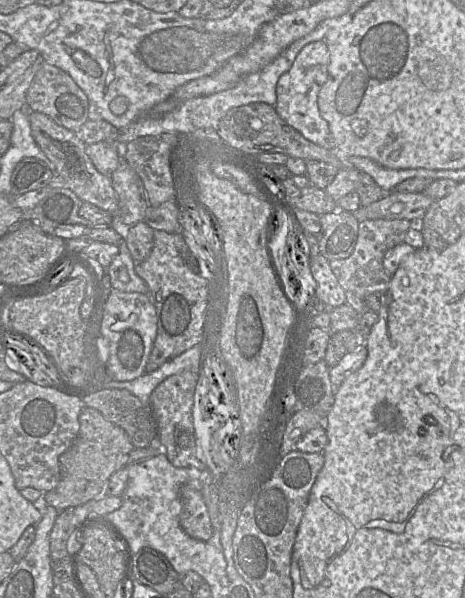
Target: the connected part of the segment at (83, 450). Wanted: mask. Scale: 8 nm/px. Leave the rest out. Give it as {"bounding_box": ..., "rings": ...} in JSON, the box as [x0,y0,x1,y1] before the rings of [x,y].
{"bounding_box":[43,406,134,511],"rings":[[[85,406],[80,415],[79,415],[79,424],[80,424],[80,429],[79,429],[79,433],[75,439],[75,441],[73,442],[73,444],[59,457],[59,465],[61,468],[61,479],[58,483],[58,485],[53,489],[50,490],[48,492],[45,492],[43,494],[43,500],[45,502],[45,504],[54,507],[56,510],[58,511],[62,511],[64,509],[68,509],[68,508],[74,508],[76,506],[79,506],[81,504],[84,504],[88,501],[91,501],[93,499],[97,499],[100,496],[108,496],[108,495],[103,495],[103,488],[104,485],[106,484],[106,482],[109,480],[109,478],[111,477],[111,475],[118,471],[119,469],[127,466],[128,464],[128,458],[129,458],[129,454],[130,452],[134,449],[133,444],[131,443],[129,436],[127,435],[127,433],[118,425],[112,423],[111,421],[107,420],[106,418],[103,417],[103,415],[96,409],[94,408],[90,408]]]}

